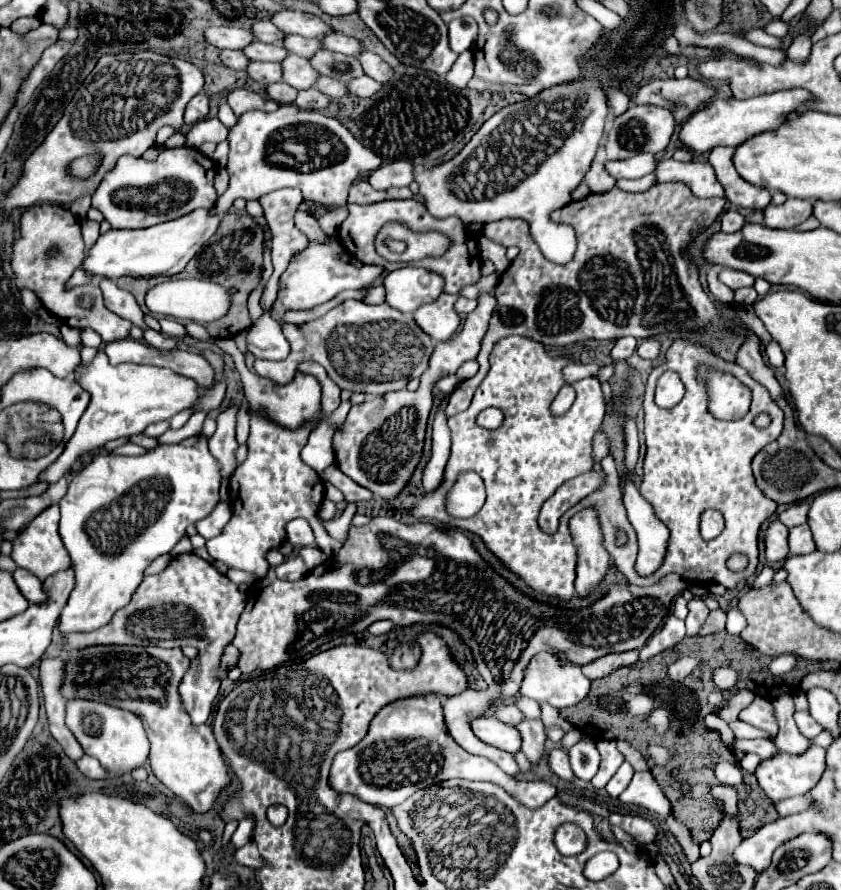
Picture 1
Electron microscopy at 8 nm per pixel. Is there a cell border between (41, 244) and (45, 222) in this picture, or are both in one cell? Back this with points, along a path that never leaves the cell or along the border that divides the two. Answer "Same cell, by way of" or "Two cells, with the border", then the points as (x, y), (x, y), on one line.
Same cell, by way of (39, 234)

